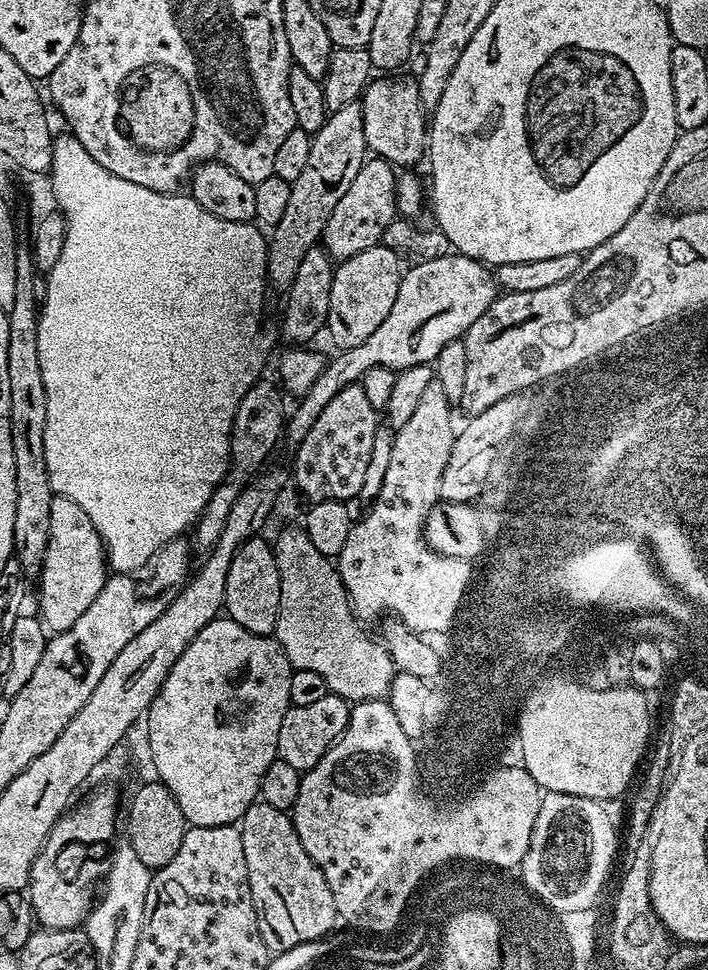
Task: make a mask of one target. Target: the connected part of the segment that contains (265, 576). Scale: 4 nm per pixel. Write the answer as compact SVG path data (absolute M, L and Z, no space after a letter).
M261 538L247 540L234 554L230 562L230 574L226 574L224 607L227 619L245 628L255 636L272 636L276 620L280 617L280 567L276 565L276 553Z

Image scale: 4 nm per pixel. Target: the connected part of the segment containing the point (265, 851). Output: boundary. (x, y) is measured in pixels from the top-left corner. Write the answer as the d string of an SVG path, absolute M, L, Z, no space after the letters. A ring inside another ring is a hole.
M251 804L238 822L241 850L244 855L244 875L256 876L260 884L246 884L246 896L254 909L254 927L258 939L272 954L290 950L302 943L319 941L332 931L334 902L323 875L312 872L308 855L300 845L292 817L288 812L274 810L269 804ZM260 888L268 888L268 904L280 900L280 908L264 908L260 900ZM280 916L280 920L272 920Z

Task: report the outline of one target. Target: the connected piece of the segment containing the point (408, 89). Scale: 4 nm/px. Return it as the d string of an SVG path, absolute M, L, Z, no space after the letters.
M407 75L373 79L365 88L361 99L362 130L367 149L400 168L415 167L414 164L425 157L428 145L428 120L424 107L419 102L419 81L413 75Z

